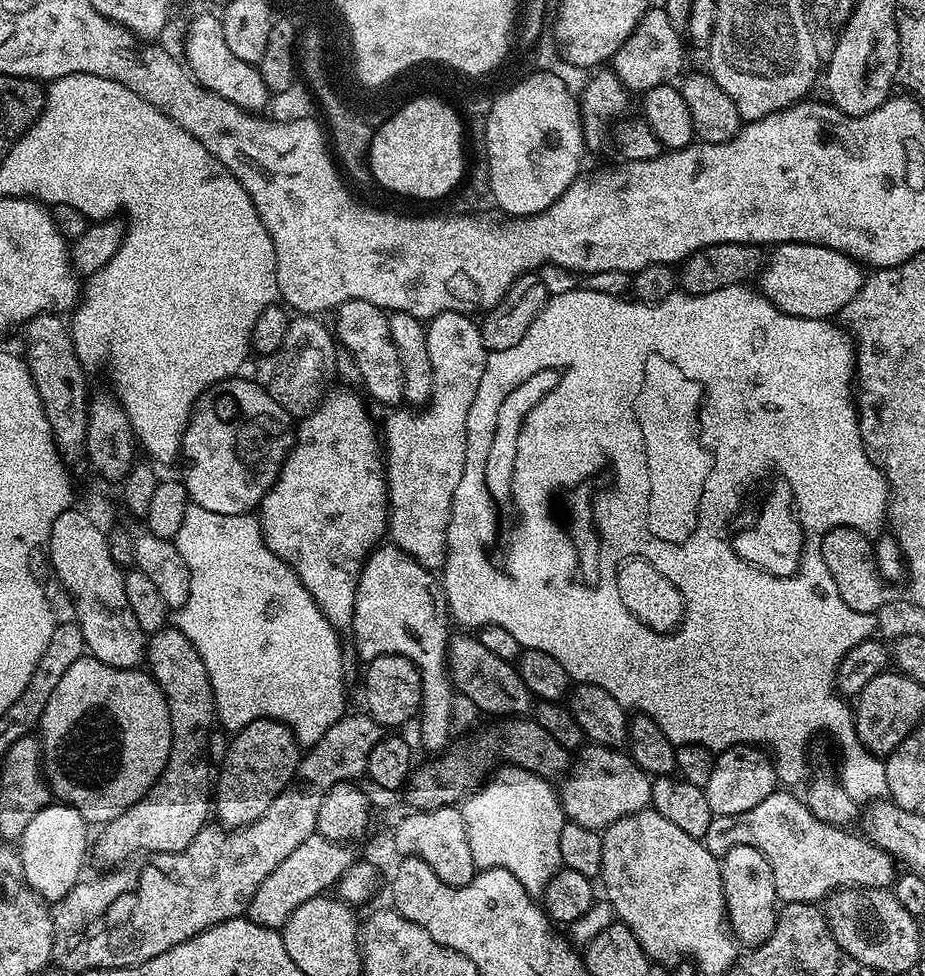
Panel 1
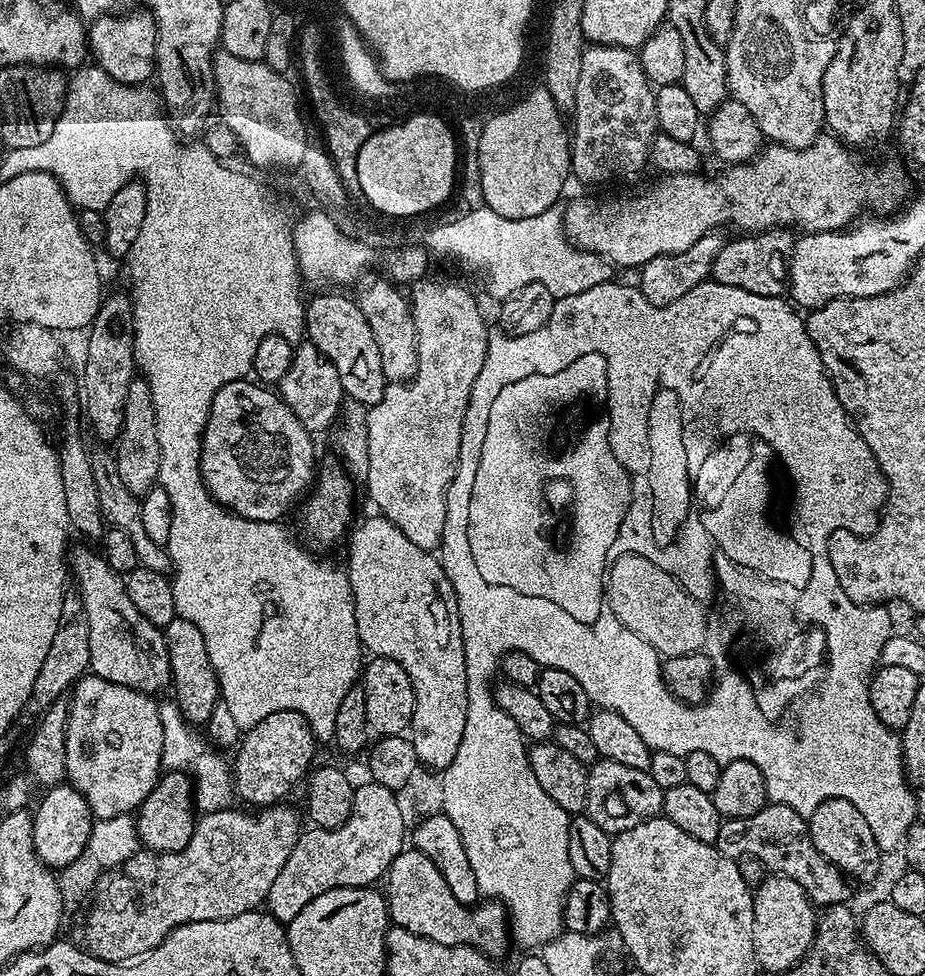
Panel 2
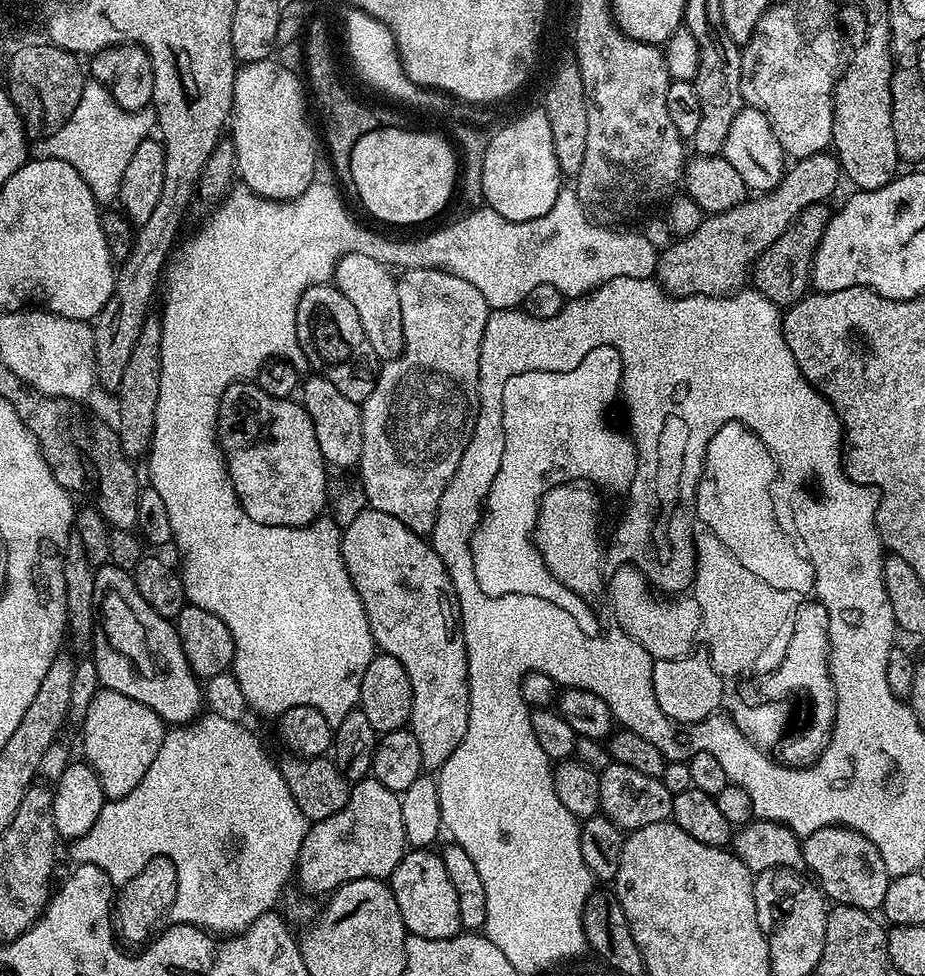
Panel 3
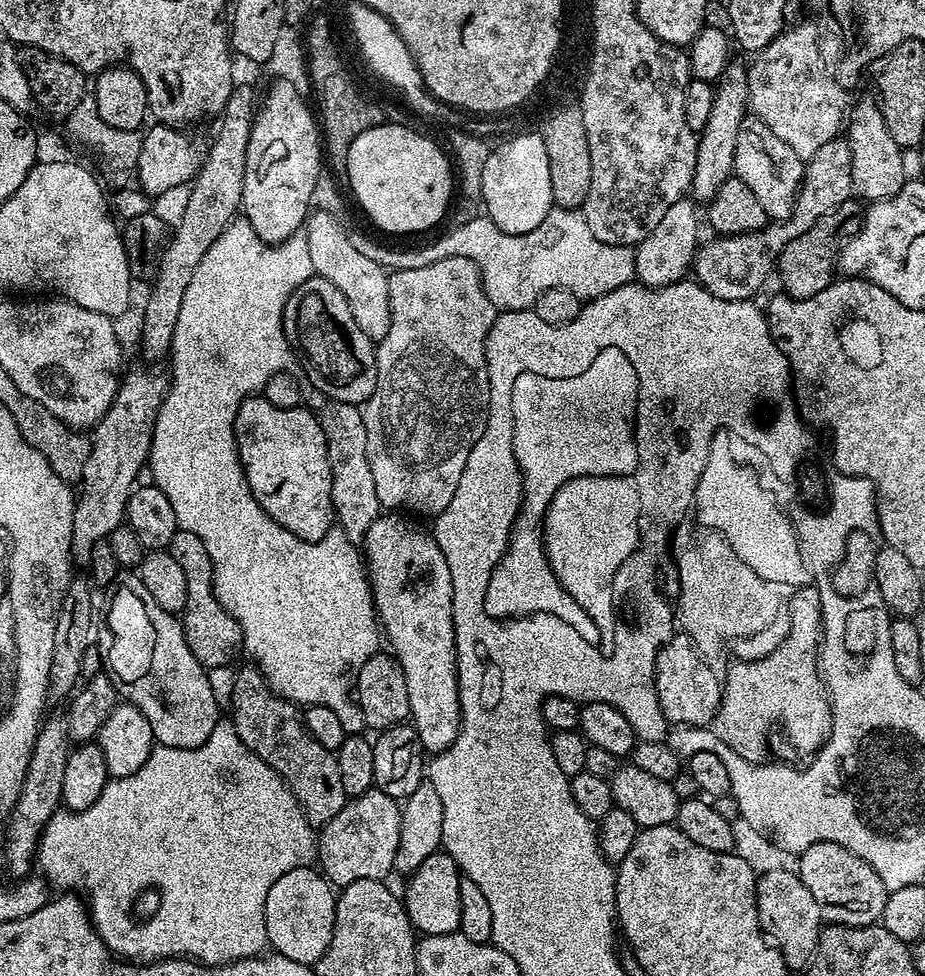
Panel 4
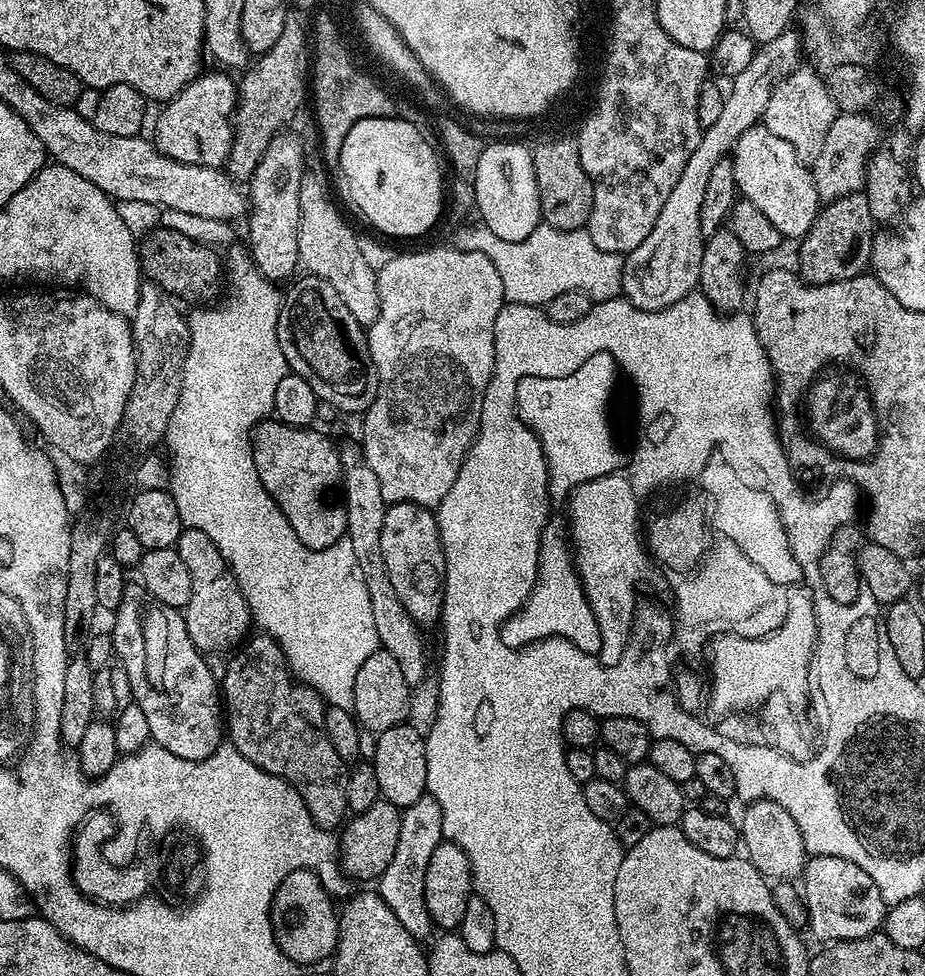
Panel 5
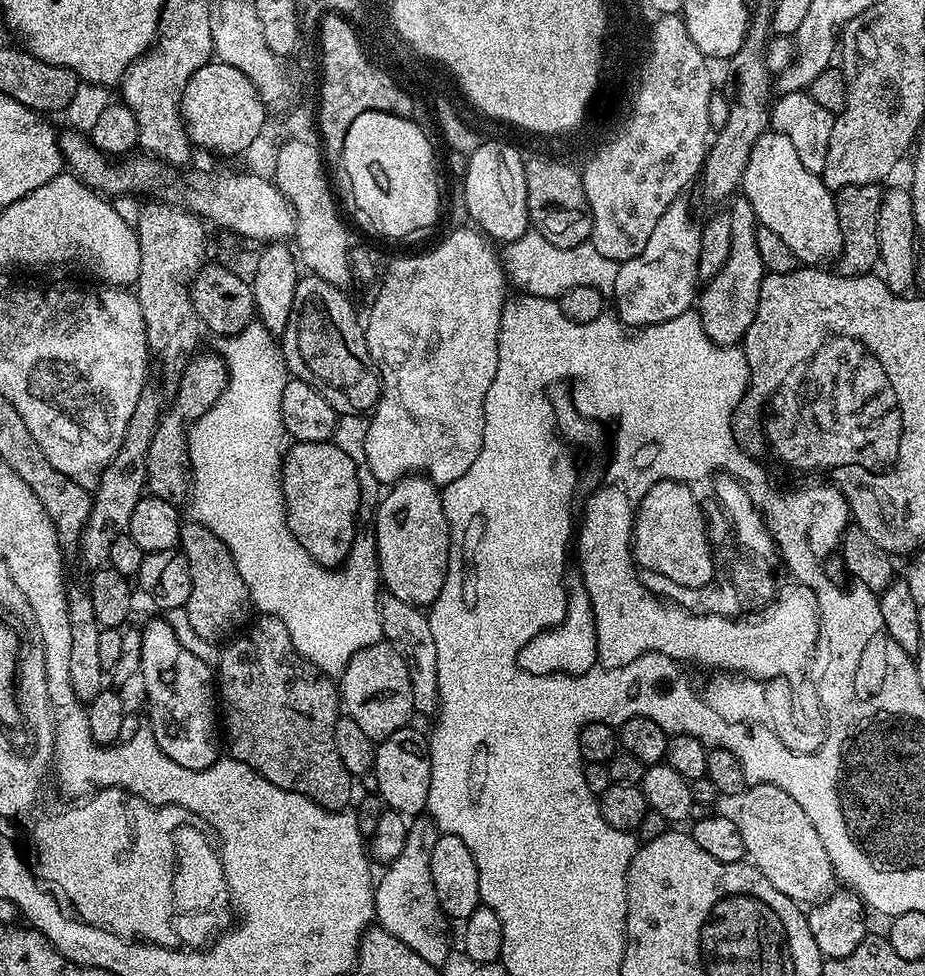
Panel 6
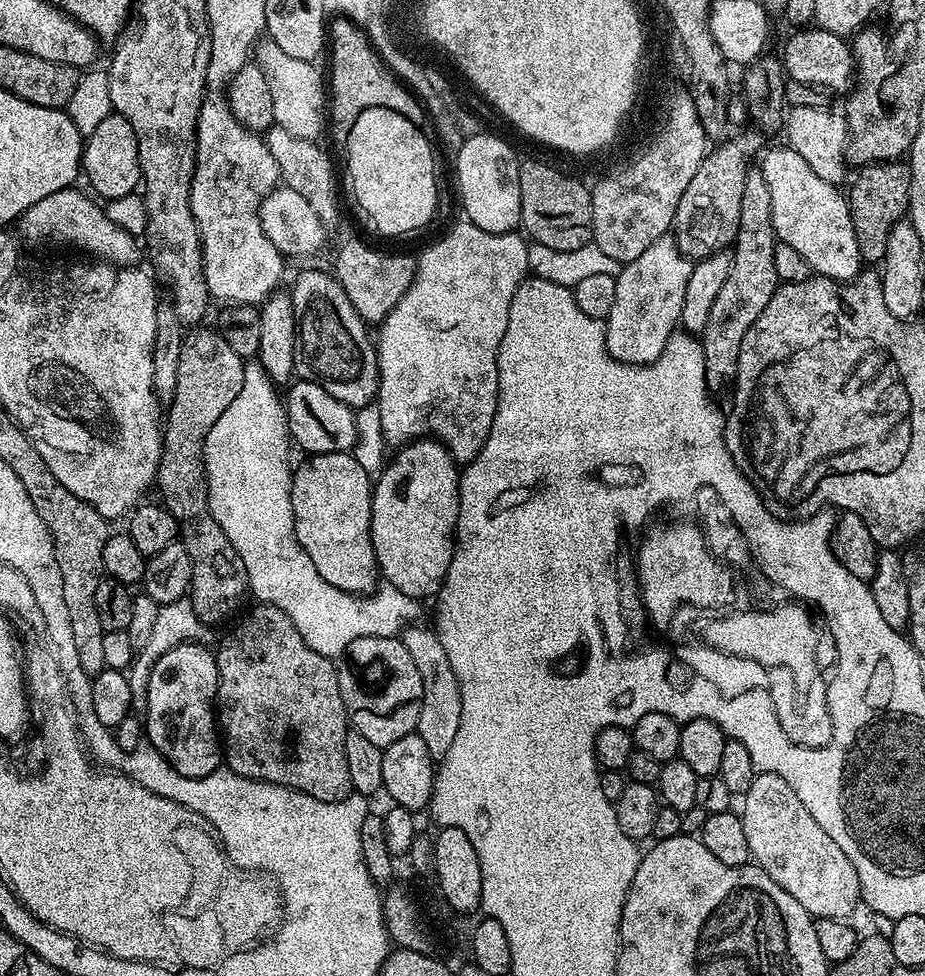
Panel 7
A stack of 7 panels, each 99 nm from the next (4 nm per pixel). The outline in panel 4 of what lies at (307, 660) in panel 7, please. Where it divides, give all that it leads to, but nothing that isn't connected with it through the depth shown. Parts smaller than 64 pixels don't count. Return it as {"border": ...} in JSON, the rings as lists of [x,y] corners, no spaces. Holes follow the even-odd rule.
{"border":[[[259,667],[240,668],[236,674],[234,682],[234,694],[230,703],[230,719],[232,725],[238,730],[238,736],[246,742],[250,750],[257,752],[281,778],[287,782],[288,788],[296,795],[296,800],[300,803],[300,809],[304,811],[304,816],[308,823],[313,826],[322,826],[342,810],[342,806],[347,804],[350,797],[346,790],[342,790],[342,773],[338,770],[336,754],[331,752],[316,737],[308,733],[306,721],[301,709],[286,697],[280,696],[269,684],[267,677]]]}

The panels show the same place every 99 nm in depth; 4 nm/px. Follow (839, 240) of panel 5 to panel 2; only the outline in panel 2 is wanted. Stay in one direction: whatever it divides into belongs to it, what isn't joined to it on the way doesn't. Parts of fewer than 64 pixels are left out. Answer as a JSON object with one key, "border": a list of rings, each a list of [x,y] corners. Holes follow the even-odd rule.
{"border":[[[769,228],[766,232],[737,237],[737,240],[729,239],[718,252],[718,258],[714,258],[711,279],[722,286],[750,290],[750,294],[783,297],[788,286],[788,263],[792,261],[792,248],[797,237],[786,228]]]}

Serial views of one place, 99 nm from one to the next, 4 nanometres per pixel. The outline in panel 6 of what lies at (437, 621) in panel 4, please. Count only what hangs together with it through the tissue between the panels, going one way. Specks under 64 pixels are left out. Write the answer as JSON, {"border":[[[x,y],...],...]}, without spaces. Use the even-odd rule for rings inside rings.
{"border":[[[413,474],[387,489],[384,501],[376,512],[376,557],[380,560],[380,578],[383,587],[394,598],[410,602],[415,608],[424,610],[432,605],[444,585],[448,573],[448,547],[452,541],[448,535],[448,519],[444,513],[444,497],[441,489],[426,476]]]}

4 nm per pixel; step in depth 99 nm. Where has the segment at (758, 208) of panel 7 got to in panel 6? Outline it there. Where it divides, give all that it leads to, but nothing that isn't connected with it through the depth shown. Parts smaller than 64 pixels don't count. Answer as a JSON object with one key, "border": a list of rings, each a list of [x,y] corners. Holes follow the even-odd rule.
{"border":[[[743,198],[736,199],[731,201],[733,204],[727,209],[730,214],[730,256],[726,258],[726,266],[722,266],[722,270],[718,270],[718,274],[707,281],[698,292],[698,315],[702,330],[706,330],[711,340],[715,344],[721,344],[723,348],[739,345],[746,330],[750,330],[750,322],[754,322],[762,282],[766,275],[762,254],[758,250],[758,221],[754,206]]]}

